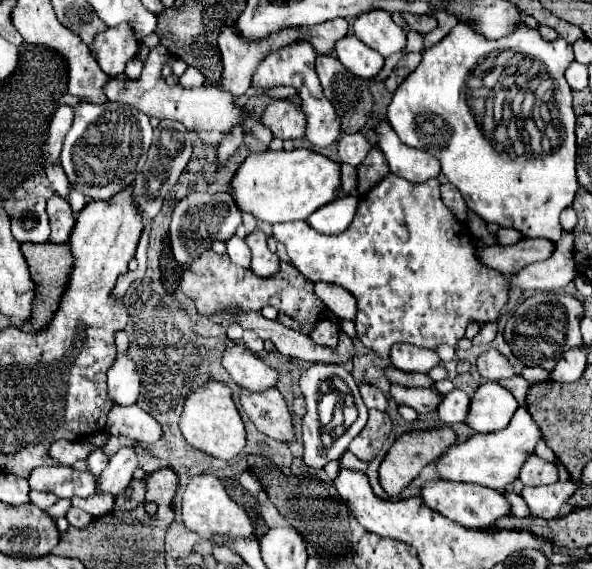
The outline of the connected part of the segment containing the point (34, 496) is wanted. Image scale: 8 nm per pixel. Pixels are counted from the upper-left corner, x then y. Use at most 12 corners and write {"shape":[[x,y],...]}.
{"shape":[[30,492],[38,508],[46,510],[58,502],[50,492]]}

